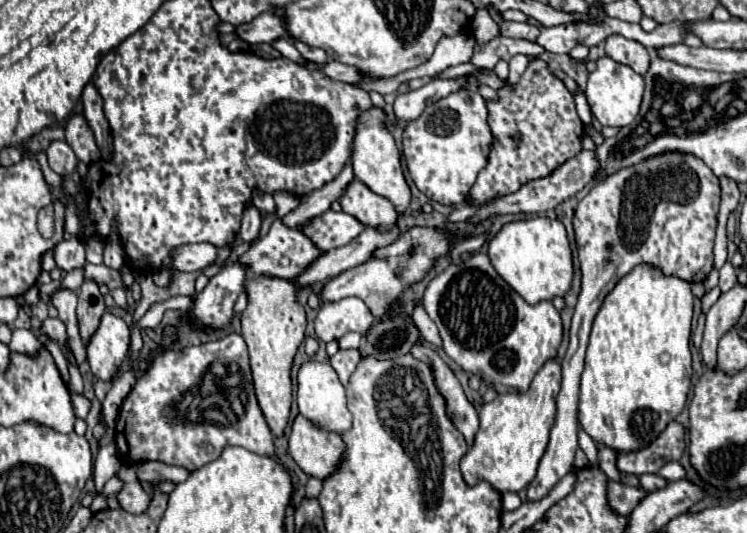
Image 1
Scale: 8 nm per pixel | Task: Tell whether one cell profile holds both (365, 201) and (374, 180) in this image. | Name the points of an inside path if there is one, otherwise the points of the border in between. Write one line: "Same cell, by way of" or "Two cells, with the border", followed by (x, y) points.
Two cells, with the border (355, 178), (366, 185), (371, 192), (390, 201), (394, 205), (395, 212), (399, 215)

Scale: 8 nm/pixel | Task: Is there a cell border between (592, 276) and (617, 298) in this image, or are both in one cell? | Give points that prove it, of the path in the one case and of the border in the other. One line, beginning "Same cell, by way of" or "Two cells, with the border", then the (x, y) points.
Two cells, with the border (592, 329), (594, 319), (608, 293), (622, 280), (622, 277), (628, 275), (632, 269), (637, 268), (639, 265)

